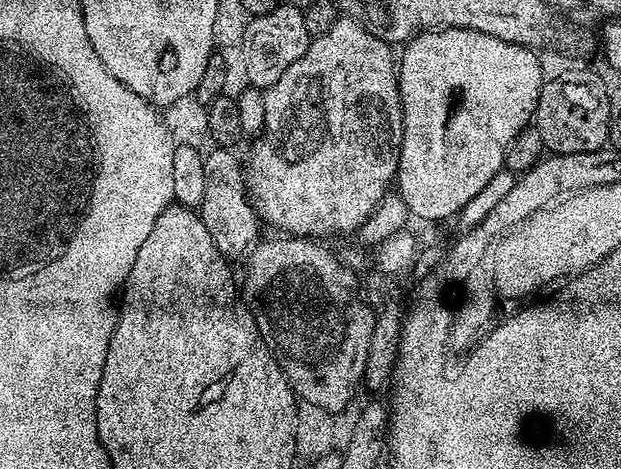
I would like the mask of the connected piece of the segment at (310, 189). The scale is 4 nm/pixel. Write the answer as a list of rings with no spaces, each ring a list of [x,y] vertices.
[[[347,17],[337,18],[336,24],[326,33],[315,36],[311,40],[305,55],[290,65],[272,87],[263,92],[266,105],[266,121],[261,133],[259,147],[249,150],[246,155],[244,182],[248,189],[248,198],[252,200],[257,215],[265,224],[281,227],[281,232],[292,237],[323,237],[326,234],[350,234],[359,232],[361,225],[374,213],[376,206],[389,194],[393,186],[396,170],[400,164],[400,146],[404,132],[404,114],[400,108],[400,81],[398,63],[394,58],[393,48],[383,43],[374,33],[366,30],[362,24],[355,23]]]

